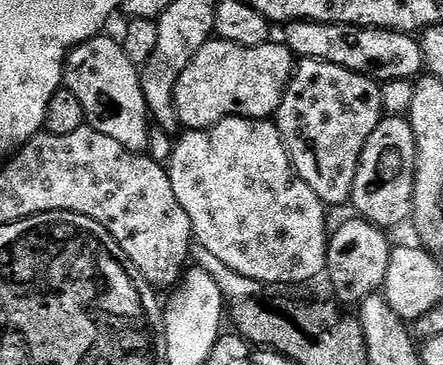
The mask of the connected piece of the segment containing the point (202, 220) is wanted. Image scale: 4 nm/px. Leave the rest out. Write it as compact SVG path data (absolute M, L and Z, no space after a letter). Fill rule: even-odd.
M235 116L212 128L185 131L180 138L175 141L172 159L166 167L174 186L174 198L178 198L182 210L186 210L199 247L210 250L214 258L226 262L226 266L242 274L242 278L250 278L261 286L304 284L315 276L325 275L330 235L330 223L324 217L326 206L318 194L302 182L292 165L288 147L271 119L247 120Z

